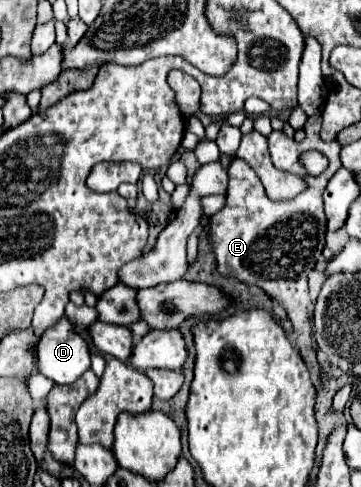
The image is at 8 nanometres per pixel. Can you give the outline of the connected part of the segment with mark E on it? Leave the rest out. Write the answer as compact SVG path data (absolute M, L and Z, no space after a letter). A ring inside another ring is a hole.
M314 116L314 118L308 118L306 126L304 126L304 132L306 132L306 138L302 142L296 142L292 138L288 138L284 132L272 132L268 138L272 138L272 164L282 170L282 172L290 172L290 174L296 174L300 176L302 180L306 180L306 190L302 190L298 196L290 198L290 200L270 200L260 178L256 176L256 172L248 166L248 162L244 162L242 158L234 158L228 166L228 190L226 190L226 206L216 212L214 216L210 216L210 224L208 224L208 242L212 246L212 252L216 256L216 266L218 266L218 272L222 276L234 276L236 280L240 282L246 282L246 284L252 284L252 286L258 286L262 288L270 298L278 300L284 310L288 312L288 320L292 322L294 330L300 332L300 336L297 339L297 348L304 348L303 360L308 366L311 374L312 382L318 390L322 380L322 371L316 358L316 346L311 343L310 334L312 332L312 324L310 324L310 318L312 318L312 312L308 310L310 308L310 296L308 296L308 274L314 270L318 258L322 256L322 250L324 250L324 238L326 238L326 230L328 230L328 222L326 222L326 214L324 214L324 202L322 202L322 194L326 190L326 184L328 180L334 176L334 172L342 166L340 164L340 146L336 140L332 142L326 142L320 138L320 126L322 126L322 116ZM302 150L320 150L326 158L328 158L328 168L318 176L318 178L312 178L306 174L306 170L298 164L298 156Z

